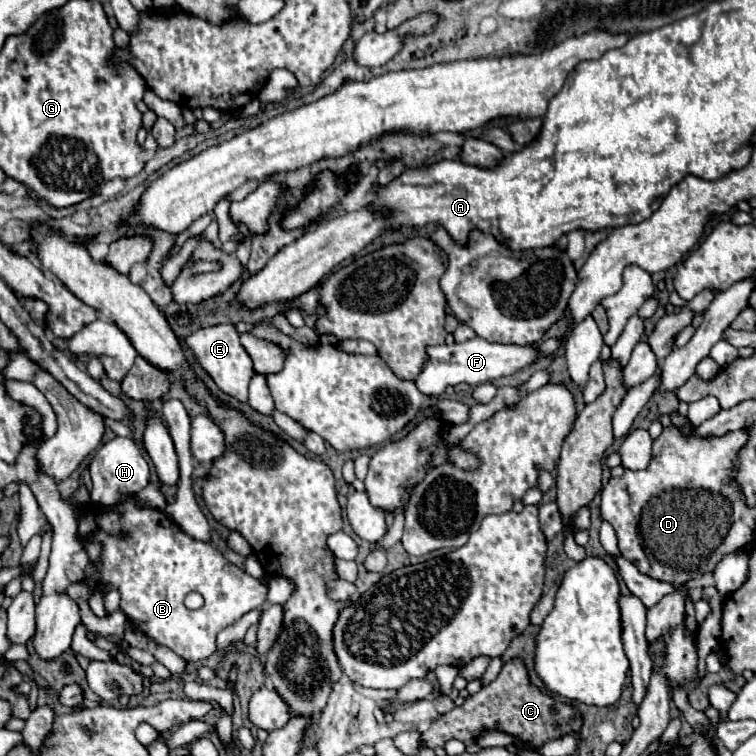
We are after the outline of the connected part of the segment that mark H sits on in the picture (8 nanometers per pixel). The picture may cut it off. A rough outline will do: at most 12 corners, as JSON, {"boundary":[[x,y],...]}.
{"boundary":[[130,437],[104,443],[90,461],[90,501],[116,507],[150,483]]}

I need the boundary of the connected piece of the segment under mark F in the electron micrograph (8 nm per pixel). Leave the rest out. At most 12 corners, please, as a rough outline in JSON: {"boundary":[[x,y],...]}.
{"boundary":[[474,337],[428,347],[418,391],[480,385],[540,357],[534,345]]}

